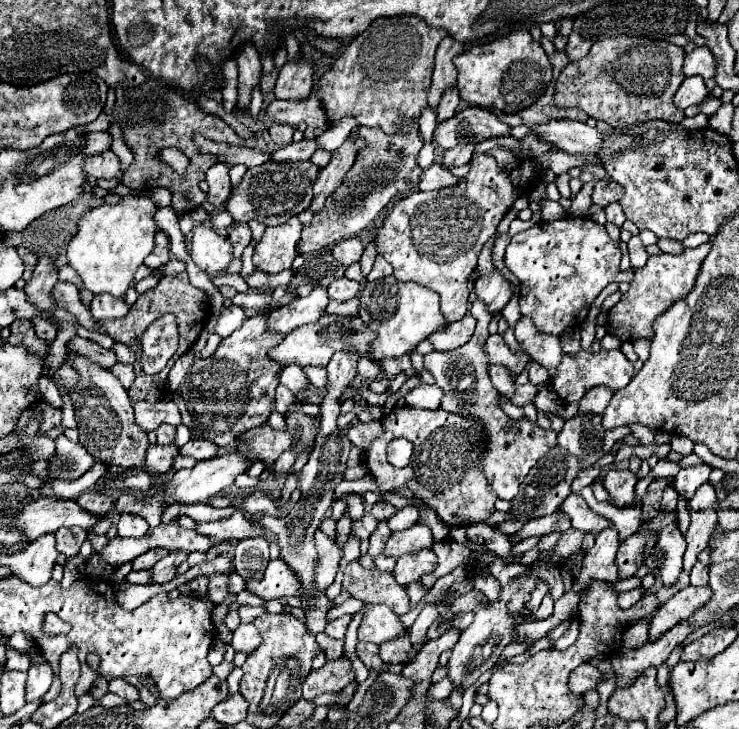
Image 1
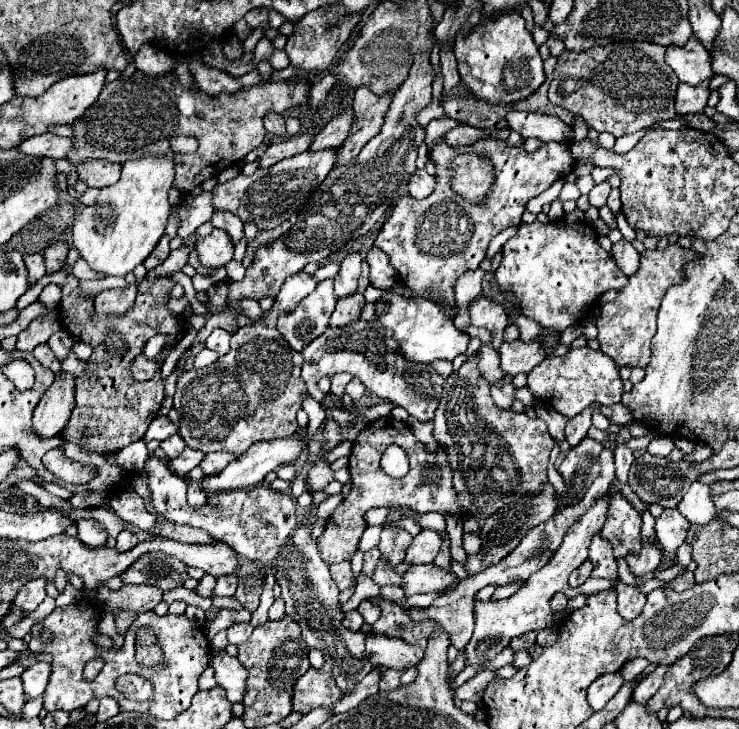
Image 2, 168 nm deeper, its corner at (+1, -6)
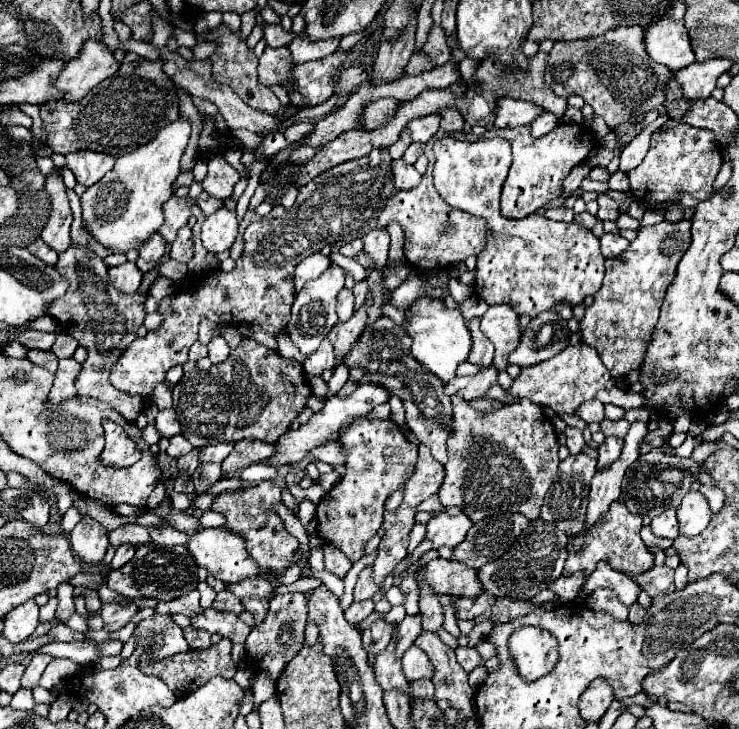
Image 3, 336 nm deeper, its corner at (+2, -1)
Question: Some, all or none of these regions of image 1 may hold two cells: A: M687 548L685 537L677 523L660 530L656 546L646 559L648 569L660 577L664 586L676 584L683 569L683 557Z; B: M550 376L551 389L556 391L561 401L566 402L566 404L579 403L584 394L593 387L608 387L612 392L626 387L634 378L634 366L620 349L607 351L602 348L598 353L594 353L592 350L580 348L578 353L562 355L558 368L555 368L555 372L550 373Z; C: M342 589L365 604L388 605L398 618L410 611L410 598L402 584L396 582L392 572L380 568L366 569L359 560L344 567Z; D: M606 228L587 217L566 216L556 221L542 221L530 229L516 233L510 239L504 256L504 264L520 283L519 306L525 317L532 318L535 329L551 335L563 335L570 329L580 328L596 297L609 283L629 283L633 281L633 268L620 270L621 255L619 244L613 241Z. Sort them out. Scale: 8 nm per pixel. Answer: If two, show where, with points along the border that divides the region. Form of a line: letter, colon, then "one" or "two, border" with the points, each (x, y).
A: one
B: one
C: one
D: one

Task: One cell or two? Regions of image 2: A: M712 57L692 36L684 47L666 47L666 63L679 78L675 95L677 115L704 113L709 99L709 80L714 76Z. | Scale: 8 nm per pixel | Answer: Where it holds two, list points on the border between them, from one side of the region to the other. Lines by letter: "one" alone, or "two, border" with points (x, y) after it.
A: two, border (708, 80), (693, 85), (680, 82)

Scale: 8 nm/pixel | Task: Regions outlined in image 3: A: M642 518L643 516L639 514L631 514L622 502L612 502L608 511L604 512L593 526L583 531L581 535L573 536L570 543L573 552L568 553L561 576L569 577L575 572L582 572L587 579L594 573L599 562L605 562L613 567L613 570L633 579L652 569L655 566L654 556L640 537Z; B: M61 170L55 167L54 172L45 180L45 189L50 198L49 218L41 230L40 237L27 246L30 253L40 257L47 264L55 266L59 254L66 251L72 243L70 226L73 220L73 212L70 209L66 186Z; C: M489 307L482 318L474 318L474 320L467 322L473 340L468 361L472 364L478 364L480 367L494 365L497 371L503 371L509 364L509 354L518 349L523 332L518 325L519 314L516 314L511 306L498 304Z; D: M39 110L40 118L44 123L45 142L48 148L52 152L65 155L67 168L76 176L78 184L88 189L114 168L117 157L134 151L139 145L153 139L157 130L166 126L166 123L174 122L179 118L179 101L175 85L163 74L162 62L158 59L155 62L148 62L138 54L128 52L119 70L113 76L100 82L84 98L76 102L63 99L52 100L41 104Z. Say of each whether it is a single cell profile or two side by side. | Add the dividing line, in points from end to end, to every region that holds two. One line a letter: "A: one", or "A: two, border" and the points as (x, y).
A: one
B: two, border (40, 236), (49, 246), (58, 254)
C: two, border (481, 318), (478, 324), (479, 329), (494, 346), (492, 364)
D: two, border (65, 155), (78, 149), (91, 149), (112, 153), (116, 157)

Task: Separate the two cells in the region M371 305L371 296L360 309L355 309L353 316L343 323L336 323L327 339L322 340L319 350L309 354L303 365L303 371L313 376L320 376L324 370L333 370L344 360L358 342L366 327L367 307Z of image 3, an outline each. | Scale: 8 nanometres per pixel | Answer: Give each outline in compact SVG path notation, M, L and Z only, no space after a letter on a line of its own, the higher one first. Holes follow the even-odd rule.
M371 296L366 299L365 304L360 309L355 309L353 316L343 323L336 323L327 340L333 345L335 354L335 366L344 365L344 360L350 354L354 345L358 342L360 334L366 327L367 323L367 307L371 305Z
M324 339L319 346L319 350L309 354L303 365L303 371L313 376L320 376L324 370L335 368L335 354L330 340Z

